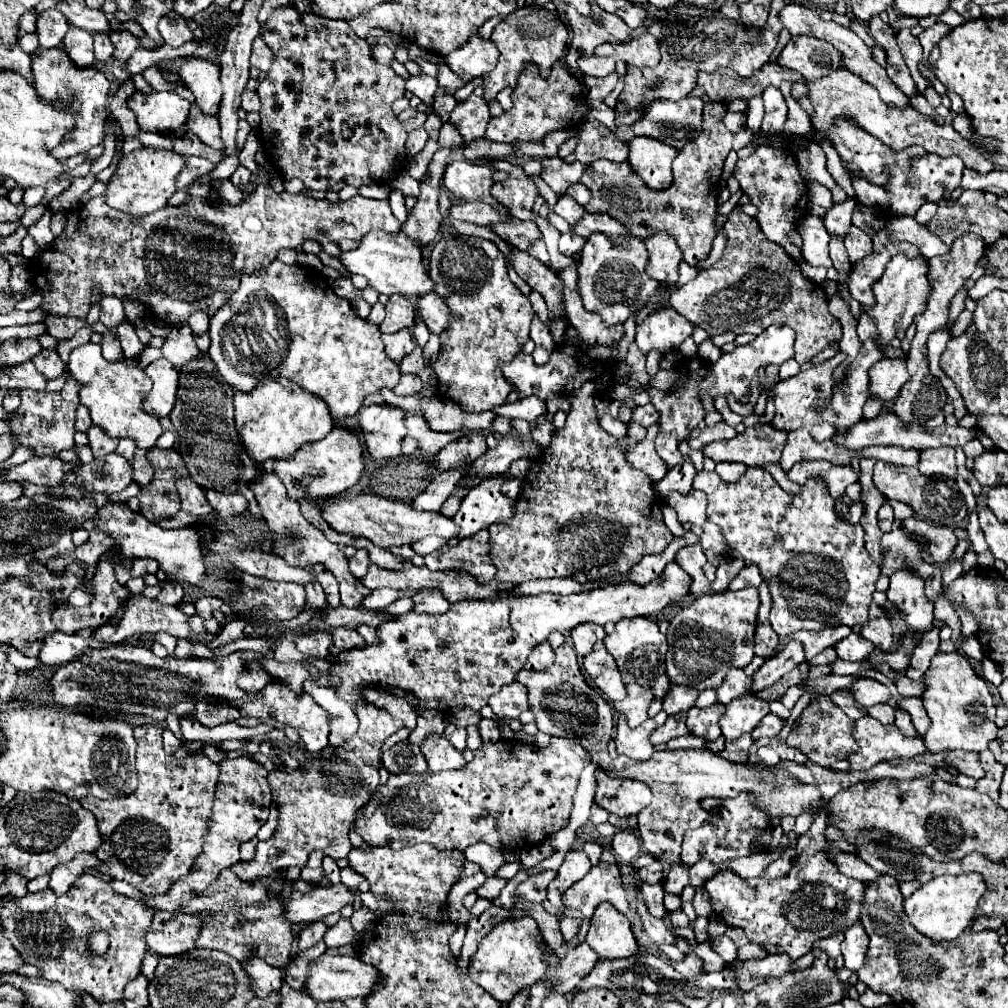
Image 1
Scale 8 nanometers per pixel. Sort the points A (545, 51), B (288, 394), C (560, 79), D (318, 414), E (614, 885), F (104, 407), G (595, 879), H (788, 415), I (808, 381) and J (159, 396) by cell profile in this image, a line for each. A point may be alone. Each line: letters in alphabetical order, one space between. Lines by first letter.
A
B D
C
E G
F
H I
J

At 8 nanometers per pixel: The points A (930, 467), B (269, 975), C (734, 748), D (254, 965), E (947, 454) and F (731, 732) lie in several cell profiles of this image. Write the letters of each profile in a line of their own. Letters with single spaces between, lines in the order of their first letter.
A E
B D
C
F

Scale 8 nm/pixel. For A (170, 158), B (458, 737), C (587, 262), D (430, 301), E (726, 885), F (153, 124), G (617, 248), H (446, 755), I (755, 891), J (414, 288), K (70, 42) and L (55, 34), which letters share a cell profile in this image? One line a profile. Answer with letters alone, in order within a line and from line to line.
A
B
C G
D
E I
F
H
J
K
L

